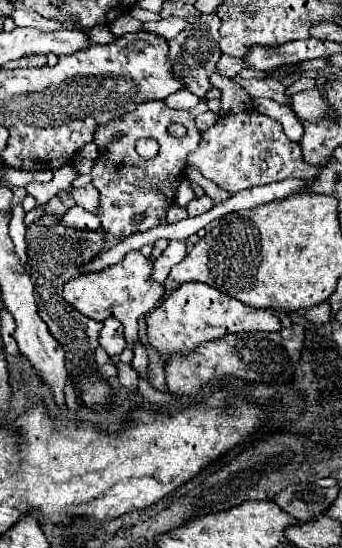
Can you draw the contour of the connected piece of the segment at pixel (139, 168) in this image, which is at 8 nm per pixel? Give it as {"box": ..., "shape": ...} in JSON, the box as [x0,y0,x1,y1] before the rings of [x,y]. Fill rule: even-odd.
{"box":[91,101,201,235],"shape":[[[145,101],[133,113],[121,115],[109,127],[101,127],[97,131],[97,147],[99,157],[95,159],[95,167],[91,171],[93,185],[101,193],[99,217],[105,231],[119,235],[131,235],[137,231],[147,231],[157,227],[159,219],[165,217],[169,205],[175,203],[177,185],[183,181],[185,157],[187,153],[199,147],[201,133],[195,127],[191,115],[187,111],[173,111],[163,105],[163,101]],[[171,123],[183,123],[187,133],[183,137],[171,137],[167,127]],[[143,137],[153,137],[159,141],[159,153],[155,159],[143,159],[135,151],[135,141]],[[135,215],[143,215],[141,223],[135,225]]]}

